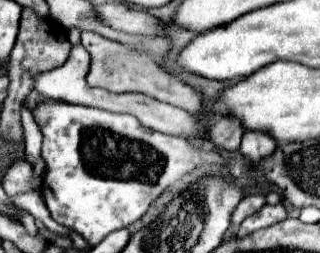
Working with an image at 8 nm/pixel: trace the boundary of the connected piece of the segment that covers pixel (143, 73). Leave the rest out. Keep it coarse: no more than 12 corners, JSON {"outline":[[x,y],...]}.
{"outline":[[82,31],[88,85],[146,93],[192,115],[202,95],[148,55]]}

